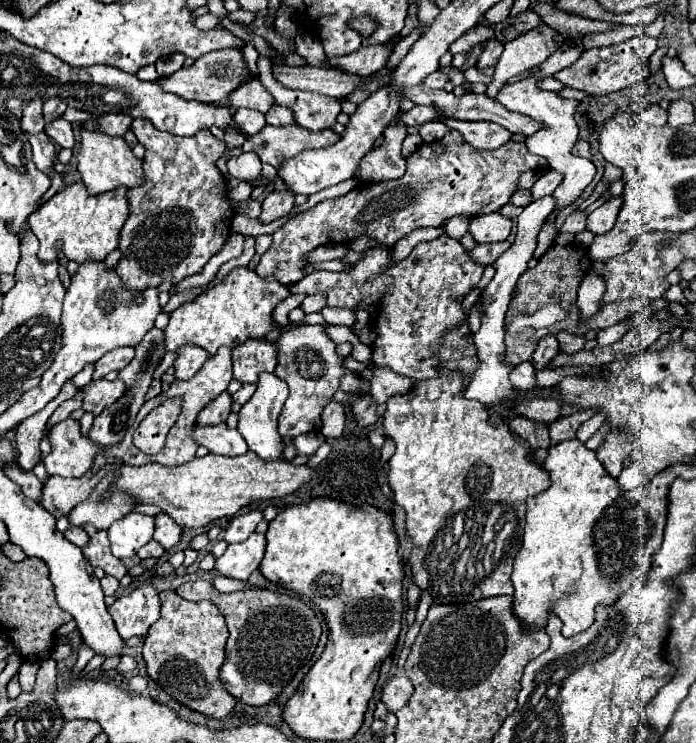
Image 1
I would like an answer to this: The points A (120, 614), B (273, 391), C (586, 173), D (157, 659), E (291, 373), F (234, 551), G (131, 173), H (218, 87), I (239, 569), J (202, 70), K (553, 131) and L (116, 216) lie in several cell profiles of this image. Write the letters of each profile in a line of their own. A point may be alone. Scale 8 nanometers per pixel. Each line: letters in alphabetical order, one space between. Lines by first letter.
A
B
C K
D
E
F I
G
H J
L

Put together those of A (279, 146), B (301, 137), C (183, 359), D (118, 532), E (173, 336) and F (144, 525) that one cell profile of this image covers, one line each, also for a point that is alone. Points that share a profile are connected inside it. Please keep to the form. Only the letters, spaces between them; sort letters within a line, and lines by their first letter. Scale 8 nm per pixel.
A B
C
D F
E

